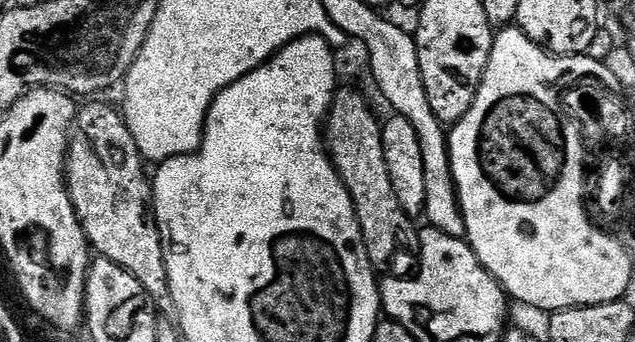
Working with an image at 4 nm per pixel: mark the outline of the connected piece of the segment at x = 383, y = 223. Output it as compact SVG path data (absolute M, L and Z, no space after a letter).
M344 90L334 95L323 125L323 143L351 194L363 230L367 258L374 266L392 262L401 243L412 234L414 224L403 206L399 206L399 198L395 198L395 186L391 186L391 174L387 174L387 158L383 154L381 125L382 121L369 109L363 93Z

